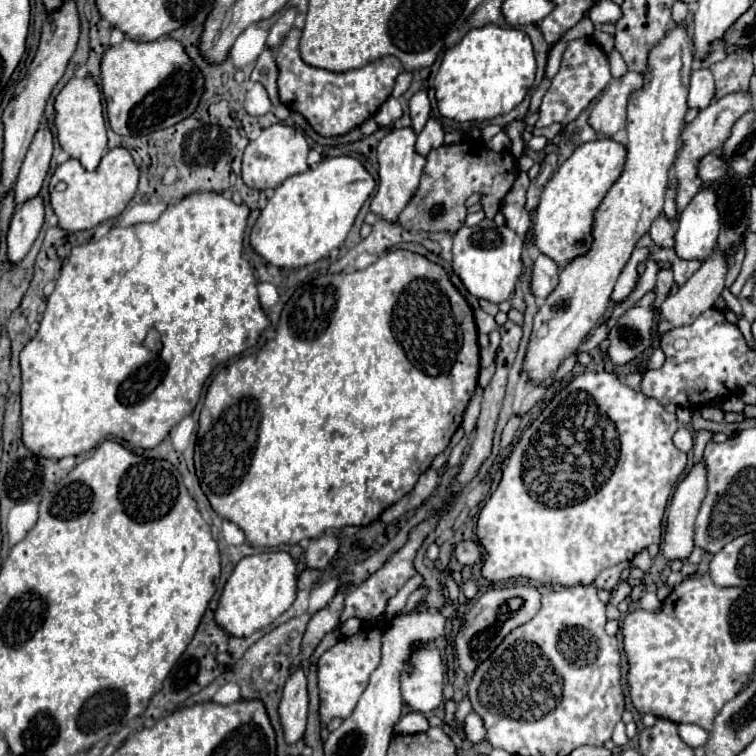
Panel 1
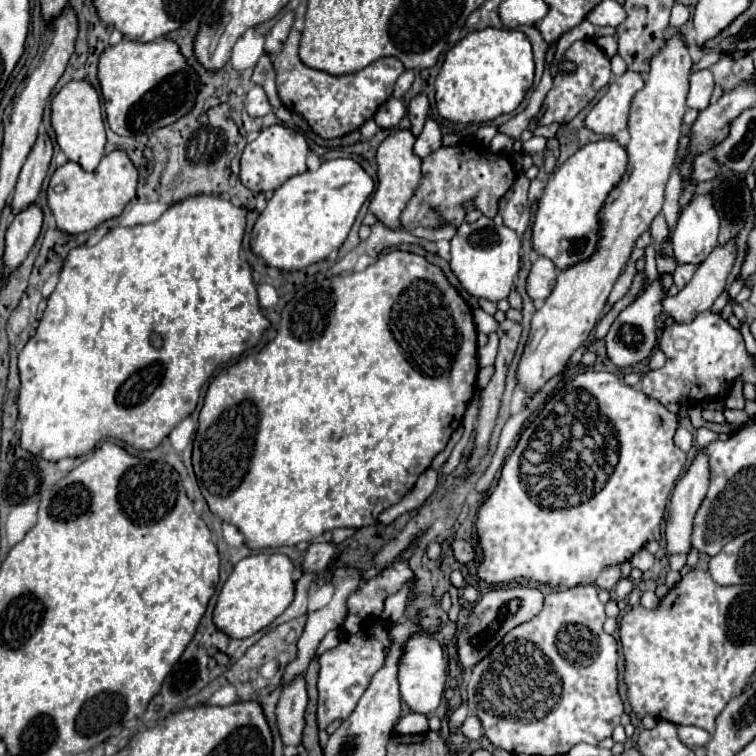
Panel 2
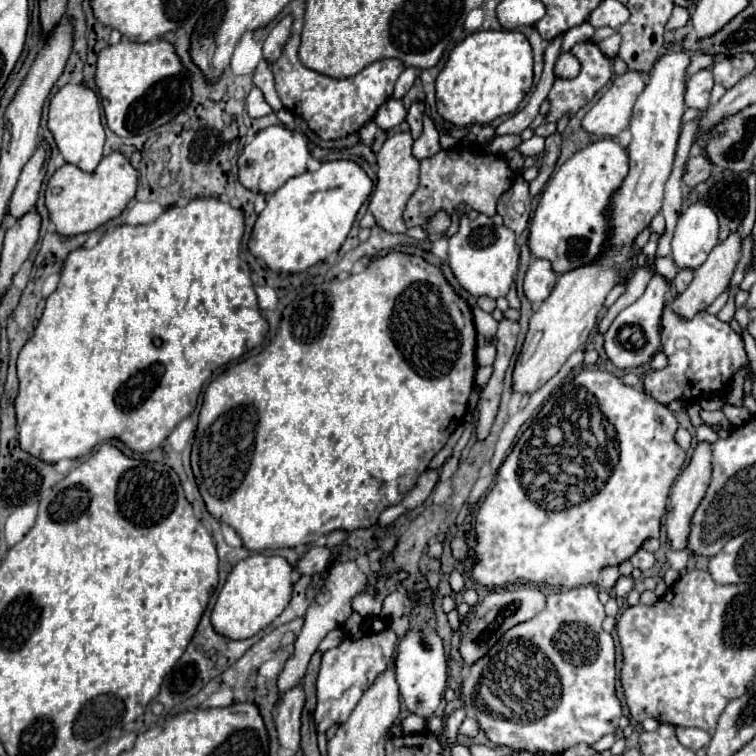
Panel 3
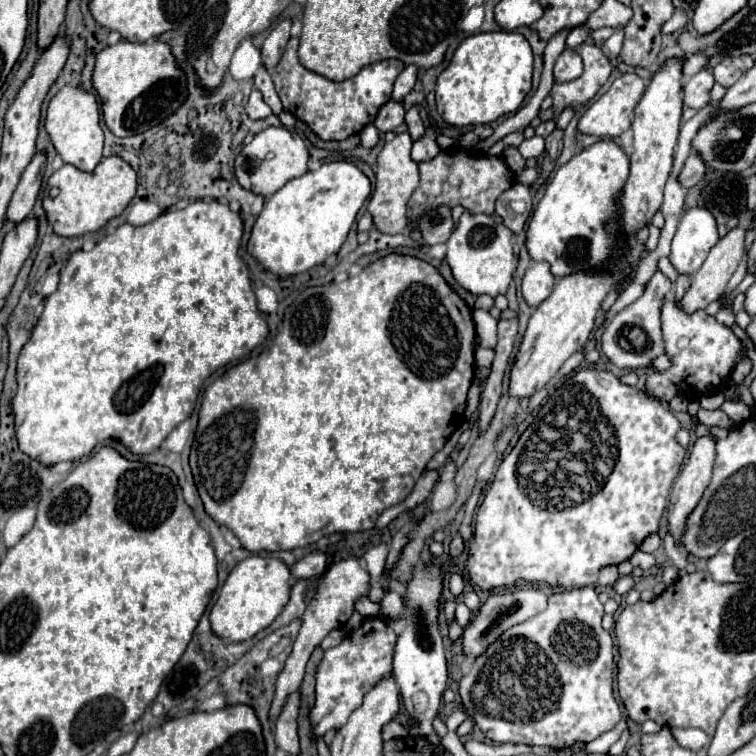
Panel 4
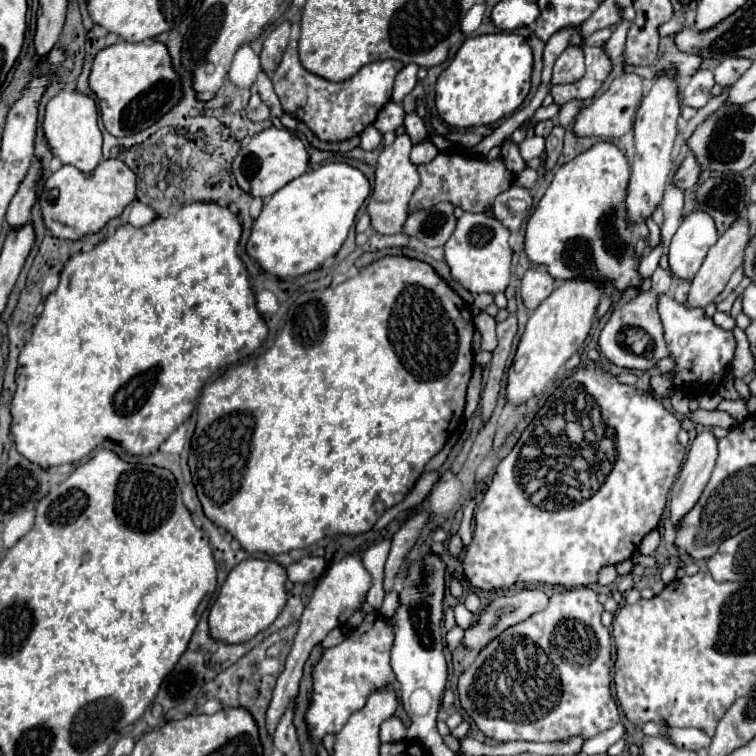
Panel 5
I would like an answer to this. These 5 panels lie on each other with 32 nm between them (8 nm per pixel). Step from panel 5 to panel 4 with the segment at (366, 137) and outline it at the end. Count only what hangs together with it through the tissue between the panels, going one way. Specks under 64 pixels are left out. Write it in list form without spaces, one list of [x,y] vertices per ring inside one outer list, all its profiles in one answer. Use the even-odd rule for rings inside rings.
[[[368,124],[362,132],[360,132],[360,140],[364,148],[374,148],[378,144],[378,130],[374,124]]]

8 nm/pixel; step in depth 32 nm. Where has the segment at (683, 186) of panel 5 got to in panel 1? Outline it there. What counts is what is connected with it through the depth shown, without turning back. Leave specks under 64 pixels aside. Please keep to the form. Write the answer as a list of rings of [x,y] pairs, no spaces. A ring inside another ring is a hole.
[[[706,154],[698,162],[698,178],[704,182],[714,182],[716,178],[724,176],[724,172],[726,172],[726,164],[724,160],[720,160],[718,154]]]

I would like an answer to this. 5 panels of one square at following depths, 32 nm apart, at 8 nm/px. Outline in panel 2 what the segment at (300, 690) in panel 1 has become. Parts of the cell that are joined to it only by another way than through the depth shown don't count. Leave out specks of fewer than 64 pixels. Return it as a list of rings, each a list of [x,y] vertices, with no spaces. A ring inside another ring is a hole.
[[[304,676],[292,684],[292,688],[284,688],[280,702],[276,706],[276,724],[282,736],[284,746],[298,746],[304,730],[304,710],[306,710],[306,682]]]

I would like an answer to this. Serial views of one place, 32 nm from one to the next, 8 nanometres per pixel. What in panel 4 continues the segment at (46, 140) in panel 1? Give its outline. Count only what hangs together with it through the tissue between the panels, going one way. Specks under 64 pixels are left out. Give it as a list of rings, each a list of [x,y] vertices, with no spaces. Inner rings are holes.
[[[36,154],[32,158],[32,162],[28,164],[12,200],[6,212],[6,218],[14,224],[20,224],[24,220],[28,220],[28,216],[32,214],[32,206],[38,198],[38,190],[40,190],[40,182],[42,182],[42,174],[44,174],[44,164],[46,164],[46,156],[44,154]]]

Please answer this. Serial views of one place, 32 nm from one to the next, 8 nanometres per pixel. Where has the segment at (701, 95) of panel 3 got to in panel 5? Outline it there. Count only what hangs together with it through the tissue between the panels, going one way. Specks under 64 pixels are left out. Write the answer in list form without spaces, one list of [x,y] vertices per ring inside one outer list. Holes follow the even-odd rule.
[[[698,70],[682,90],[682,102],[692,108],[702,108],[712,98],[714,74],[710,70]]]

